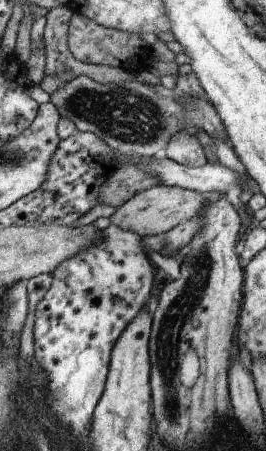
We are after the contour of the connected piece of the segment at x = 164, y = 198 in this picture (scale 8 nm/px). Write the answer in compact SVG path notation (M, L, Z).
M157 185L133 196L126 201L117 212L110 217L111 224L123 230L135 232L139 237L160 237L164 233L176 228L179 224L193 219L203 208L205 194L179 188L179 186Z

